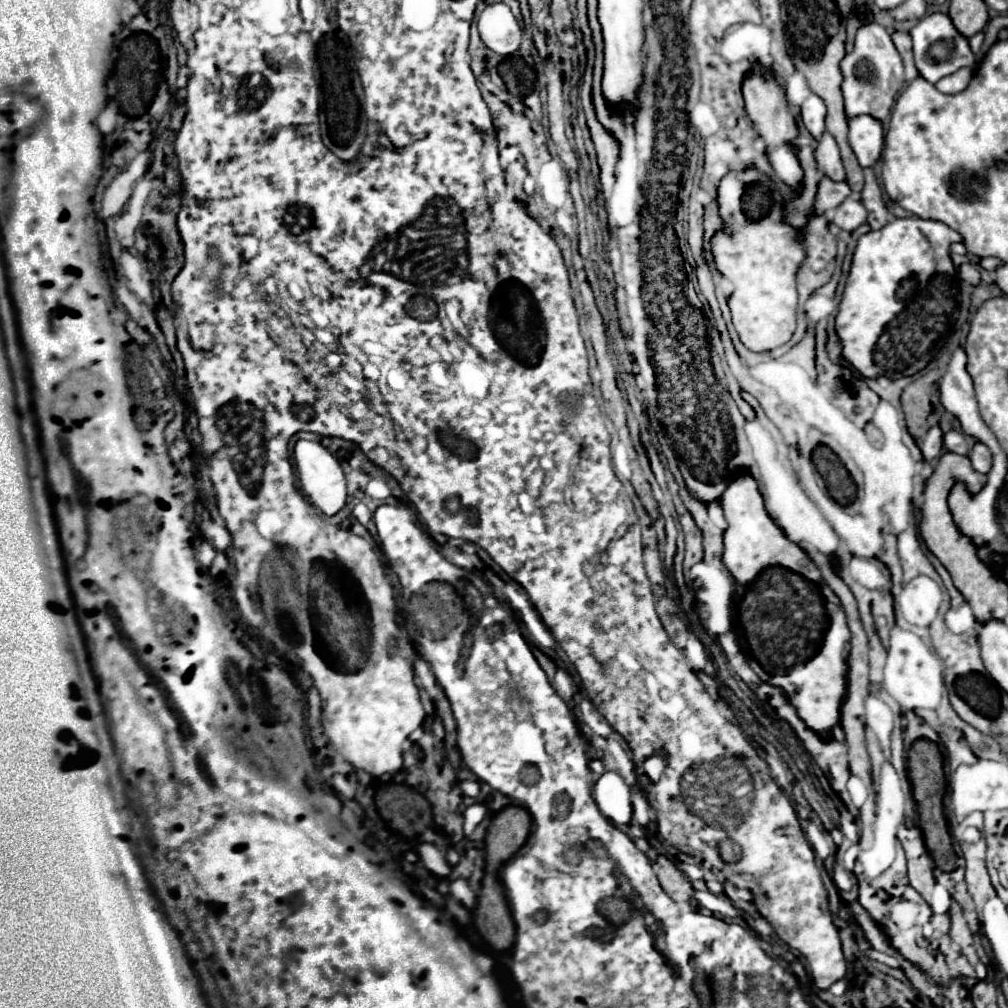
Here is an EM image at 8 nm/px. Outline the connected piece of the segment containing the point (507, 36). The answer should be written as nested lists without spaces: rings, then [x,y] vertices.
[[[489,4],[479,16],[477,30],[483,44],[501,56],[513,54],[521,44],[521,26],[507,4]]]

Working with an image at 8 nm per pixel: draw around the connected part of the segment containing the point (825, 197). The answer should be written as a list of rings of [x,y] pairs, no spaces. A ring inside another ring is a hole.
[[[827,176],[821,178],[821,182],[817,184],[817,194],[815,194],[815,204],[813,204],[813,212],[819,214],[827,214],[831,210],[835,210],[847,196],[851,194],[849,184],[845,182],[833,182]]]

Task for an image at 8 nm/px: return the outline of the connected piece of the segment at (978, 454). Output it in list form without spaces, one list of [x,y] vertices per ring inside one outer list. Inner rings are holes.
[[[977,442],[969,454],[971,462],[973,462],[973,468],[977,472],[983,472],[987,474],[991,470],[991,464],[993,464],[993,456],[991,456],[991,450],[983,444],[983,442]]]

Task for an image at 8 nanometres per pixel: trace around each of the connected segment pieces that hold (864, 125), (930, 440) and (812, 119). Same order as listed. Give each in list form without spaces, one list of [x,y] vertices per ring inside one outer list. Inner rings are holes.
[[[857,116],[849,120],[849,144],[861,168],[873,166],[883,150],[881,122],[873,120],[871,116]]]
[[[933,426],[933,428],[925,434],[925,440],[923,440],[923,444],[921,444],[923,462],[929,464],[929,462],[933,462],[935,458],[939,458],[941,446],[943,446],[943,432],[941,432],[939,426]]]
[[[811,94],[805,104],[801,106],[801,118],[803,118],[803,124],[805,128],[811,132],[811,136],[815,140],[821,140],[821,134],[825,130],[825,104],[823,100],[817,96],[817,94]]]

